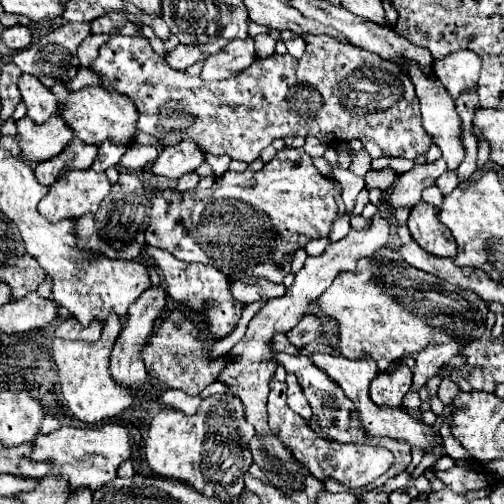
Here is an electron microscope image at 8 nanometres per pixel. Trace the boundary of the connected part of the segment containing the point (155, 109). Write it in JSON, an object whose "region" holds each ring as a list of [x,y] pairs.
{"region":[[[112,34],[108,42],[100,46],[92,72],[100,76],[102,84],[110,90],[126,94],[138,108],[138,130],[148,132],[160,140],[160,146],[172,146],[186,138],[192,138],[208,154],[228,154],[234,160],[252,162],[260,152],[276,138],[288,136],[314,136],[320,142],[344,142],[362,140],[366,152],[372,158],[418,158],[432,146],[432,136],[424,132],[420,124],[418,98],[412,86],[412,104],[392,106],[392,66],[366,50],[352,44],[344,44],[332,36],[305,35],[304,58],[296,60],[289,54],[274,54],[268,58],[256,58],[244,72],[238,72],[224,80],[224,86],[208,84],[200,76],[188,76],[186,70],[174,70],[164,62],[158,62],[148,38],[144,36],[118,36]]]}

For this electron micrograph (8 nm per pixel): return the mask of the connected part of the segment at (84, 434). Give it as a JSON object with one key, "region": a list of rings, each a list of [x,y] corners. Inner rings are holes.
{"region":[[[106,422],[98,428],[58,428],[50,434],[36,434],[32,442],[32,460],[50,462],[62,478],[68,480],[70,490],[90,488],[98,490],[108,480],[116,478],[116,470],[122,460],[130,458],[130,438],[124,426]]]}

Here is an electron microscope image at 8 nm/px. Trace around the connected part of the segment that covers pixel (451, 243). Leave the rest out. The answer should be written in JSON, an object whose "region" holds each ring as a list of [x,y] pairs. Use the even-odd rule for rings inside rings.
{"region":[[[426,202],[412,206],[408,230],[414,242],[428,254],[442,258],[456,256],[456,240],[452,240],[452,232],[448,232],[448,228],[444,228],[444,224],[440,224],[440,220],[436,218],[436,206]]]}

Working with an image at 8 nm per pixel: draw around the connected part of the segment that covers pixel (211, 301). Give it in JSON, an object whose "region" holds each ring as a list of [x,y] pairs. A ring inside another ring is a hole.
{"region":[[[146,246],[142,254],[146,258],[152,258],[156,262],[156,266],[160,268],[160,272],[164,276],[168,294],[176,302],[184,304],[188,310],[196,310],[196,312],[206,314],[206,318],[210,322],[210,332],[214,336],[224,338],[226,334],[230,334],[236,328],[244,304],[240,304],[240,302],[236,302],[232,298],[232,294],[228,290],[230,280],[228,280],[226,274],[222,274],[220,270],[216,270],[212,266],[206,266],[206,264],[188,264],[188,262],[182,262],[182,260],[174,258],[170,252],[164,252],[164,250],[152,248],[152,246]]]}

